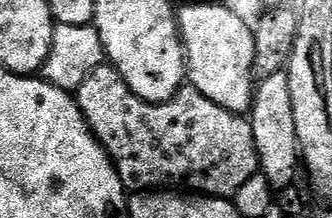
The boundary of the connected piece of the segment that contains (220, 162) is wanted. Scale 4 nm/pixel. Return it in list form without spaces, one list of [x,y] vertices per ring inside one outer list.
[[[103,62],[100,66],[96,66],[96,70],[92,70],[92,74],[88,74],[88,78],[84,78],[84,82],[80,82],[76,99],[80,110],[90,131],[94,133],[94,137],[102,144],[102,149],[109,156],[114,168],[118,171],[118,177],[123,188],[127,193],[149,192],[151,190],[182,190],[178,188],[187,188],[187,193],[201,194],[206,198],[232,198],[240,190],[240,186],[244,186],[244,182],[248,182],[248,178],[259,175],[258,155],[256,154],[256,138],[252,138],[252,126],[249,119],[245,115],[233,112],[232,110],[224,110],[224,106],[216,106],[216,102],[212,102],[212,98],[204,98],[204,94],[200,94],[200,90],[196,90],[193,86],[183,86],[168,102],[160,102],[159,104],[149,104],[147,100],[141,100],[136,94],[132,94],[132,90],[124,82],[124,78],[120,78],[120,74],[115,68],[111,68],[109,63]]]

